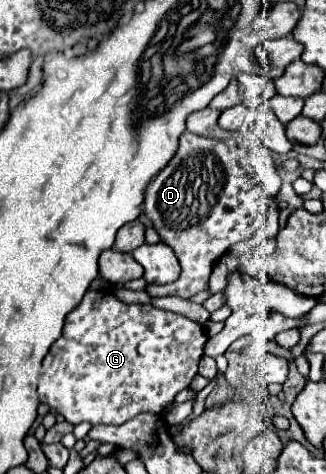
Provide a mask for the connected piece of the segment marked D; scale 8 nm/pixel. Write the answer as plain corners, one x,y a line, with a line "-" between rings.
185,131
179,153
175,153
165,171
149,183
143,203
145,213
153,221
161,241
175,251
181,263
177,281
145,287
151,297
177,295
187,299
205,291
217,259
225,255
233,243
251,235
249,225
267,203
259,185
261,173
257,165
265,163
267,155
273,159
270,150
255,142
245,149
245,145
239,147
233,139
209,139

